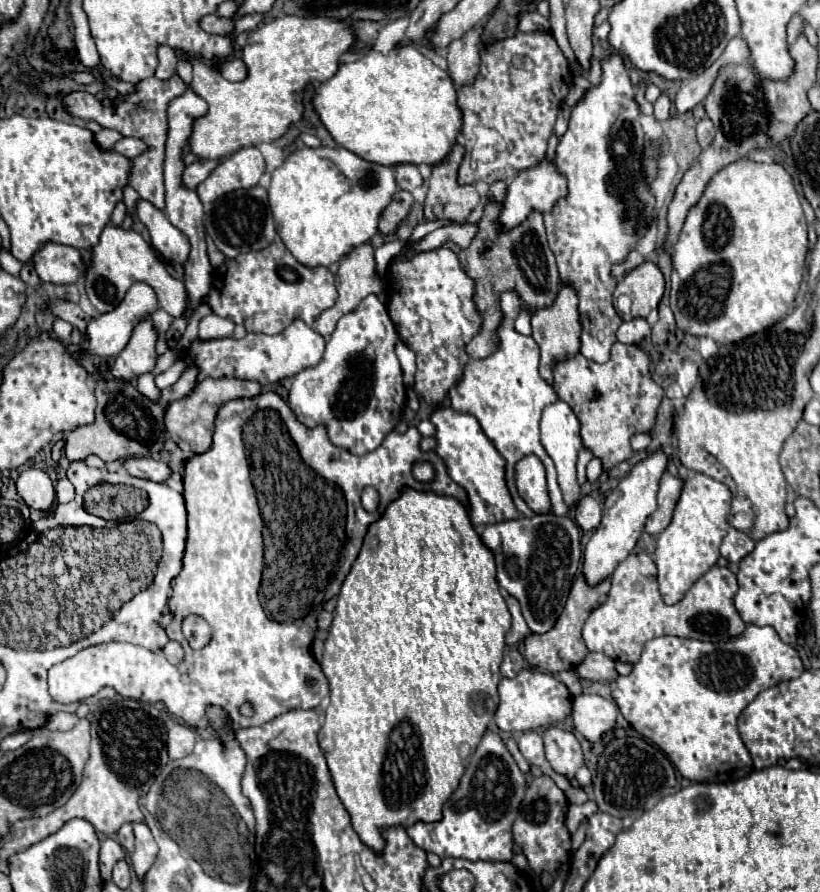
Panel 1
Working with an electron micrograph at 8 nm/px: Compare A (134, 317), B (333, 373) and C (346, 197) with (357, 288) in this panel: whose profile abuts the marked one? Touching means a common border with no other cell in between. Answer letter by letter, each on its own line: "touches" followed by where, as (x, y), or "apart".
A: apart
B: touches (350, 312)
C: touches (350, 251)

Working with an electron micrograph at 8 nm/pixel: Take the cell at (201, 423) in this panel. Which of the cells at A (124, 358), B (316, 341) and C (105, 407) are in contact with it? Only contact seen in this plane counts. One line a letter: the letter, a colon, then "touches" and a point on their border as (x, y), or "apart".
A: apart
B: touches (231, 377)
C: touches (168, 407)

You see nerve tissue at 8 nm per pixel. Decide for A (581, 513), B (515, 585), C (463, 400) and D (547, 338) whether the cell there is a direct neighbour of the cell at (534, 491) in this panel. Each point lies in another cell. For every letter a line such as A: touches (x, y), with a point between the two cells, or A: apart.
A: apart
B: touches (541, 513)
C: touches (545, 481)
D: apart

